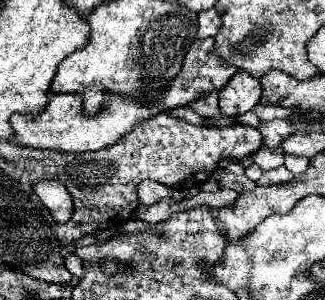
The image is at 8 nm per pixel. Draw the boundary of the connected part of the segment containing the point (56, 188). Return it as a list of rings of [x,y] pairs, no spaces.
[[[40,181],[34,185],[34,193],[40,197],[40,201],[50,209],[50,213],[56,217],[56,221],[64,223],[72,215],[72,197],[66,191],[66,187],[58,181]]]

